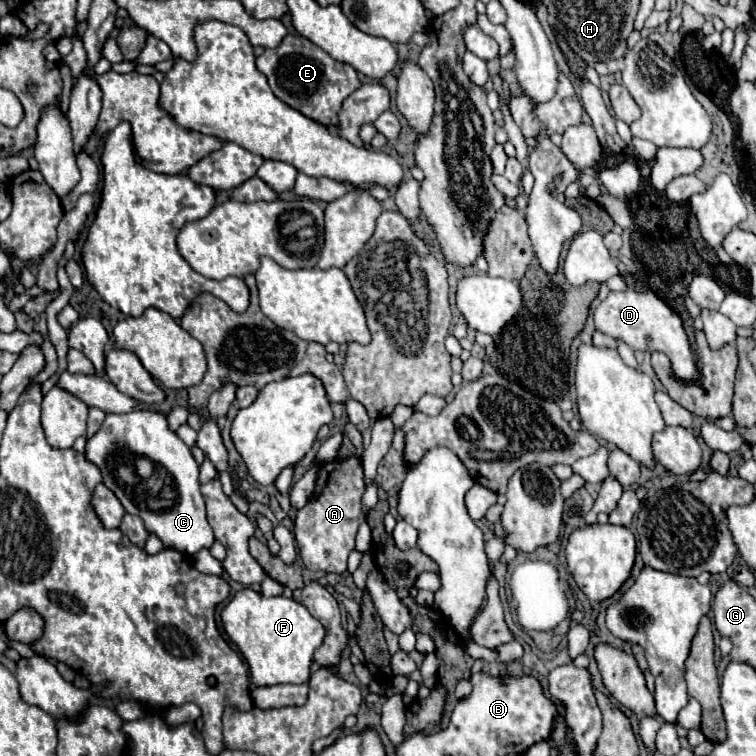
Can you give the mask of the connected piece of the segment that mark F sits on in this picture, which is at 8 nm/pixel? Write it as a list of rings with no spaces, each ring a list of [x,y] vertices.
[[[243,588],[221,610],[221,622],[229,640],[237,644],[247,660],[255,686],[303,684],[309,680],[313,652],[323,644],[325,628],[303,604],[285,596],[265,598],[251,588]]]

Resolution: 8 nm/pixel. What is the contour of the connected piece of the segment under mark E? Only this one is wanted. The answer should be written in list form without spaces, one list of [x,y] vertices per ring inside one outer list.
[[[287,36],[275,50],[263,52],[263,56],[257,58],[257,68],[267,76],[269,86],[279,100],[325,128],[339,124],[337,114],[343,100],[361,86],[353,66],[333,60],[325,50],[303,36]]]

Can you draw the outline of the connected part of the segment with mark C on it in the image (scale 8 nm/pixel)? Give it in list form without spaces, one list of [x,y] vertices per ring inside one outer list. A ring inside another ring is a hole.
[[[155,408],[131,410],[125,414],[107,414],[95,436],[87,438],[85,458],[95,464],[103,474],[103,484],[119,498],[129,514],[139,516],[151,534],[157,534],[165,548],[181,550],[183,554],[195,554],[201,548],[209,548],[215,538],[205,518],[205,500],[199,492],[199,466],[191,456],[191,448],[169,430],[167,416]],[[121,450],[127,456],[145,456],[153,464],[161,466],[157,476],[141,484],[125,484],[117,480],[109,470],[109,458]]]

